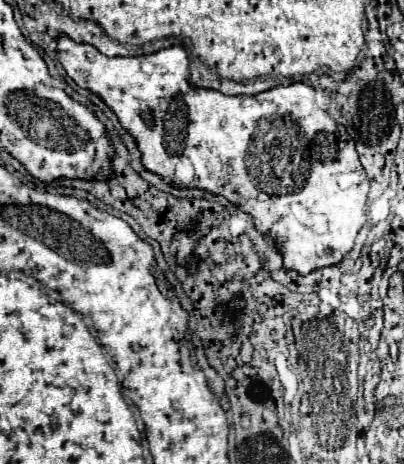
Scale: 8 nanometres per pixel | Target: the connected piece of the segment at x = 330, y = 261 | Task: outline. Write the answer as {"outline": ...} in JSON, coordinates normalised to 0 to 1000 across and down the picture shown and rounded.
{"outline":[[[144,75],[139,93],[144,131],[168,166],[198,188],[233,196],[287,244],[302,274],[342,304],[351,356],[366,369],[391,373],[426,394],[450,394],[460,381],[465,403],[500,403],[520,416],[554,420],[569,438],[619,459],[634,494],[688,519],[708,580],[757,593],[777,580],[842,567],[876,532],[876,515],[906,481],[901,450],[916,386],[851,269],[832,265],[812,244],[782,231],[777,188],[723,179],[619,209],[554,205],[530,192],[480,188],[465,175],[470,127],[446,97],[356,123],[262,123],[238,101],[188,93],[168,75]]]}

